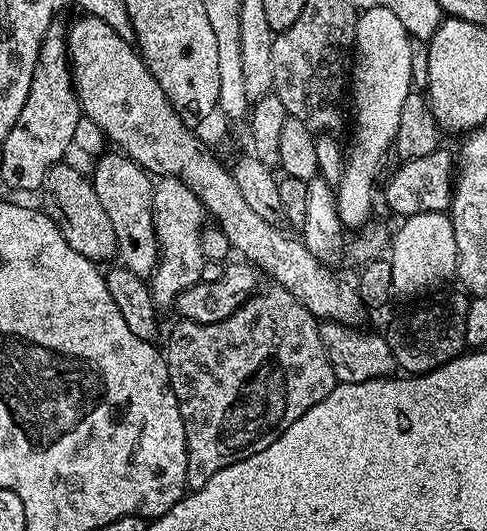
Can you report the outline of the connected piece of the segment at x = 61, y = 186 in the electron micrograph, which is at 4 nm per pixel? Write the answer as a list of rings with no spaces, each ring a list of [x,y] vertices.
[[[68,162],[56,164],[46,174],[42,195],[42,211],[58,225],[62,238],[66,238],[66,242],[70,242],[78,254],[93,262],[113,259],[117,255],[114,226],[102,202],[98,202],[98,194],[94,194],[92,181],[85,173],[83,176],[78,169],[71,168]]]

